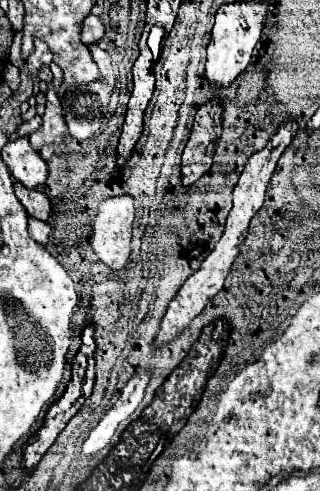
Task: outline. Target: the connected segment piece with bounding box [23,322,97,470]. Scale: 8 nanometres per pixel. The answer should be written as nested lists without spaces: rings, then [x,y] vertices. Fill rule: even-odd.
[[[87,322],[87,324],[85,324],[81,340],[83,340],[83,346],[79,348],[79,352],[77,352],[77,356],[75,356],[75,362],[73,362],[73,378],[71,378],[65,394],[47,410],[45,422],[43,422],[41,430],[39,430],[35,436],[31,436],[31,440],[23,446],[23,456],[25,456],[23,466],[29,468],[29,470],[37,466],[37,462],[41,460],[41,456],[43,456],[43,454],[47,452],[47,448],[55,442],[55,438],[57,438],[59,432],[65,428],[65,424],[79,412],[79,408],[83,406],[83,402],[89,398],[89,394],[91,394],[91,390],[93,390],[93,382],[95,382],[95,370],[93,370],[93,368],[95,368],[95,348],[97,348],[97,346],[95,346],[95,328],[93,328],[93,322]]]

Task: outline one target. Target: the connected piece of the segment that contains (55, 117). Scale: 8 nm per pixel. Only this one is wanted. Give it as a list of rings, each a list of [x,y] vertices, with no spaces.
[[[49,86],[47,108],[43,114],[41,127],[28,136],[29,141],[32,148],[39,152],[47,144],[53,144],[53,146],[63,144],[65,136],[67,136],[67,128],[65,128],[65,120],[63,120],[63,108],[61,108],[55,88]]]

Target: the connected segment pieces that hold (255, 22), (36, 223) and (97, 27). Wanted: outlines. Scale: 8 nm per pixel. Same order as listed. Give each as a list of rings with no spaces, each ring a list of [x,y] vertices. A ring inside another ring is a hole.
[[[235,2],[223,4],[215,14],[215,26],[211,32],[211,42],[207,46],[207,62],[205,62],[205,80],[223,88],[229,86],[249,64],[255,44],[259,42],[267,8],[257,2]]]
[[[29,218],[29,236],[39,242],[39,244],[45,244],[47,238],[49,238],[49,226],[41,220],[35,220],[35,218]]]
[[[87,16],[81,26],[81,40],[89,46],[89,44],[97,44],[103,36],[105,36],[105,26],[103,26],[101,18]]]

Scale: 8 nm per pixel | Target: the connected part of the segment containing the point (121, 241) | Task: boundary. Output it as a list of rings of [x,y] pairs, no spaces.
[[[113,196],[107,198],[95,216],[91,246],[101,262],[109,268],[119,270],[127,264],[131,252],[131,230],[133,230],[133,198]]]

